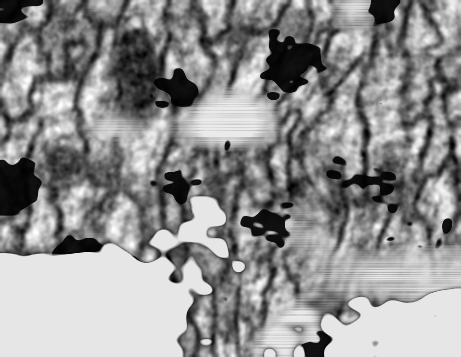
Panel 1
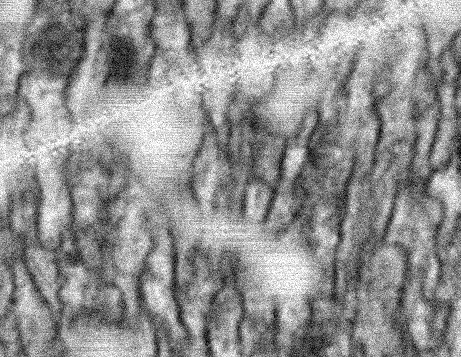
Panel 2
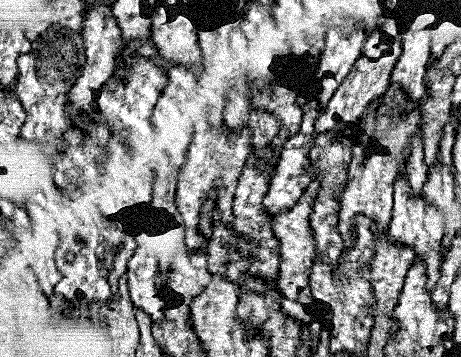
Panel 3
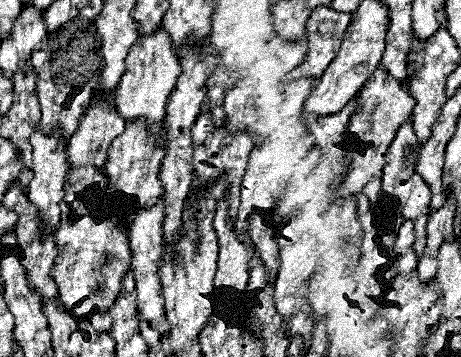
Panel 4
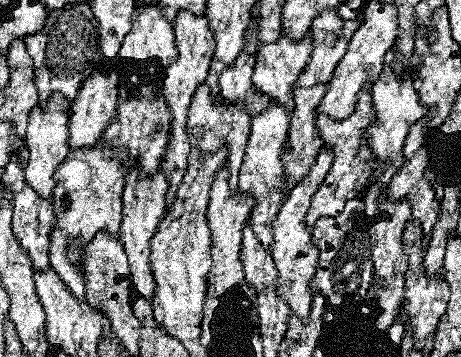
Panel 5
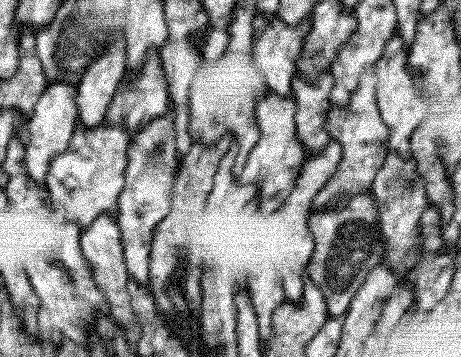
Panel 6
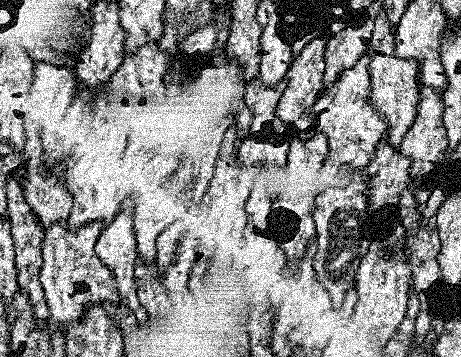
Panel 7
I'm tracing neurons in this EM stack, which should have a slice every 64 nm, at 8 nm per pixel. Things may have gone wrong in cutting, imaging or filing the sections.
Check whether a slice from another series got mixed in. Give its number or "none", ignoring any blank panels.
none

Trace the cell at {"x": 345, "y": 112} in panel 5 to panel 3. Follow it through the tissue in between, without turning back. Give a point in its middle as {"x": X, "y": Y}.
{"x": 369, "y": 79}

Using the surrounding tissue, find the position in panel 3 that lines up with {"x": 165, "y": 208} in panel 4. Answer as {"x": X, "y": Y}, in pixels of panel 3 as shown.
{"x": 158, "y": 201}

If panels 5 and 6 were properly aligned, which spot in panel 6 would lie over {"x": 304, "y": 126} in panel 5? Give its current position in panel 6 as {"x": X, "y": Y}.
{"x": 308, "y": 131}

